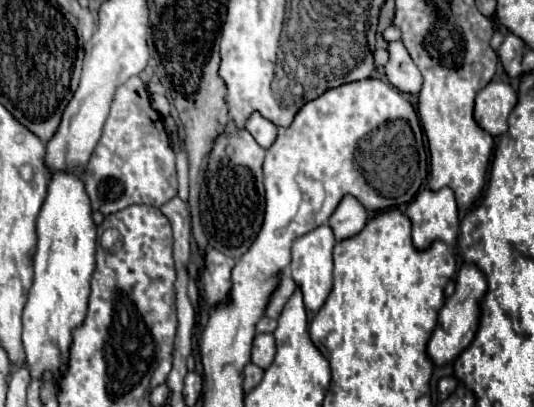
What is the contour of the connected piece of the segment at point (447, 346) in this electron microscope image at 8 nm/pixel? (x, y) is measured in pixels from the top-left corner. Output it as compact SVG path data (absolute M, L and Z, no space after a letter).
M471 263L461 265L459 275L457 275L455 293L445 301L443 309L439 311L439 323L437 323L437 329L433 331L433 337L427 347L429 357L433 359L435 365L445 365L445 363L453 361L459 353L463 353L471 345L471 341L477 333L477 327L479 327L481 301L483 301L485 293L487 293L487 279L485 279L483 271Z

